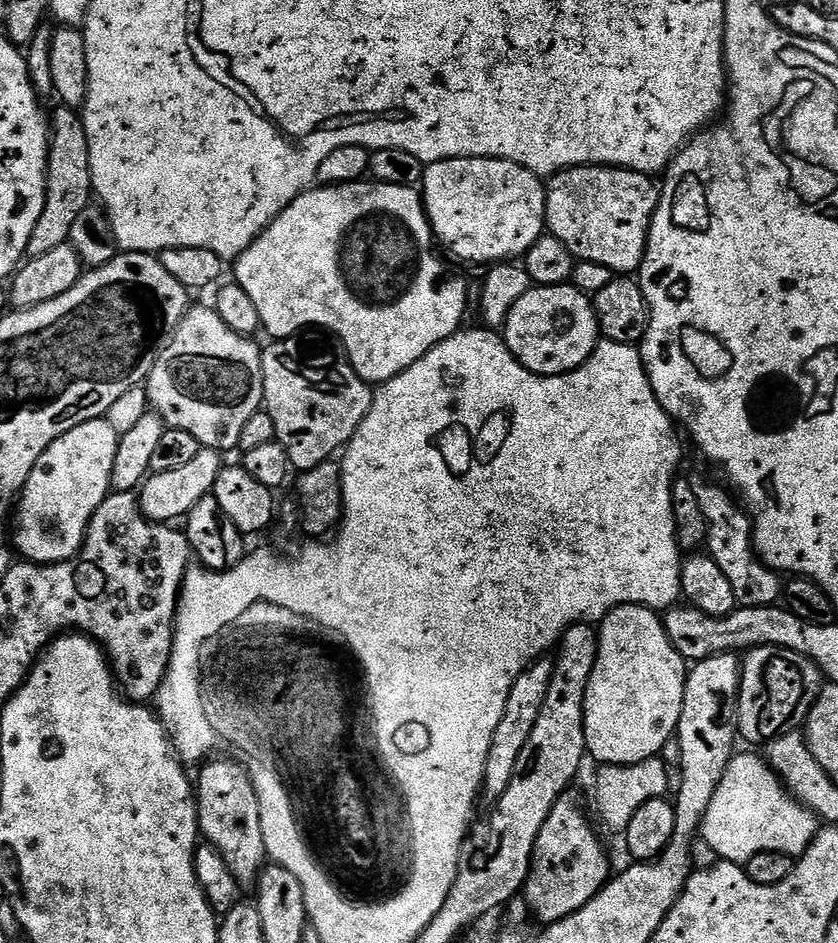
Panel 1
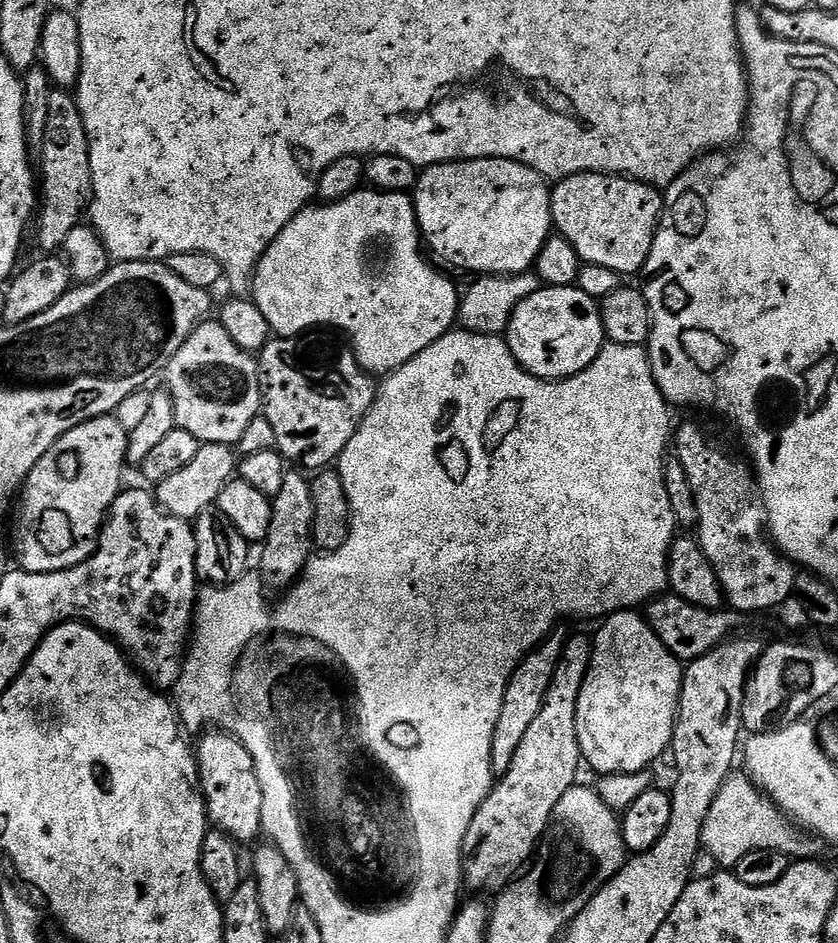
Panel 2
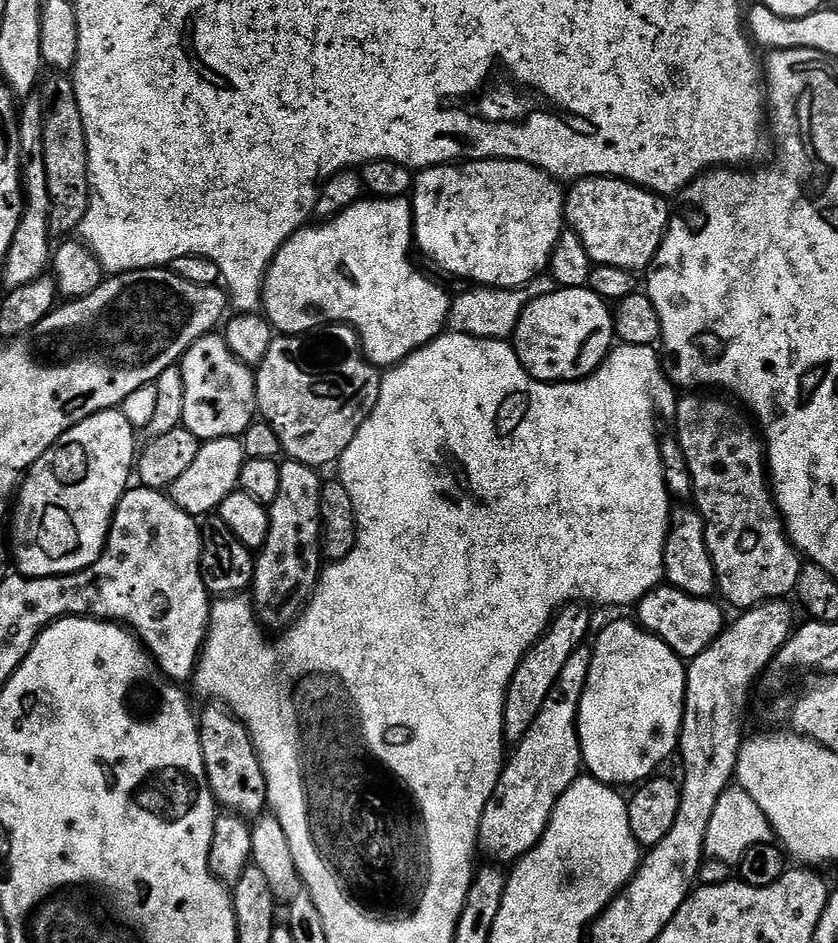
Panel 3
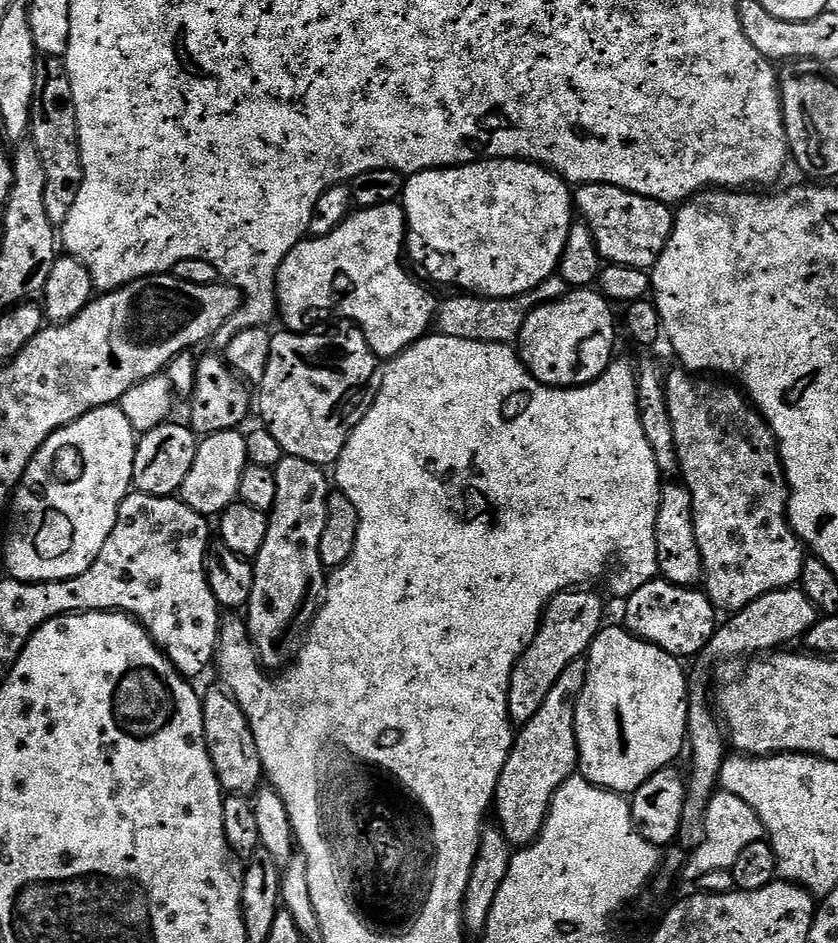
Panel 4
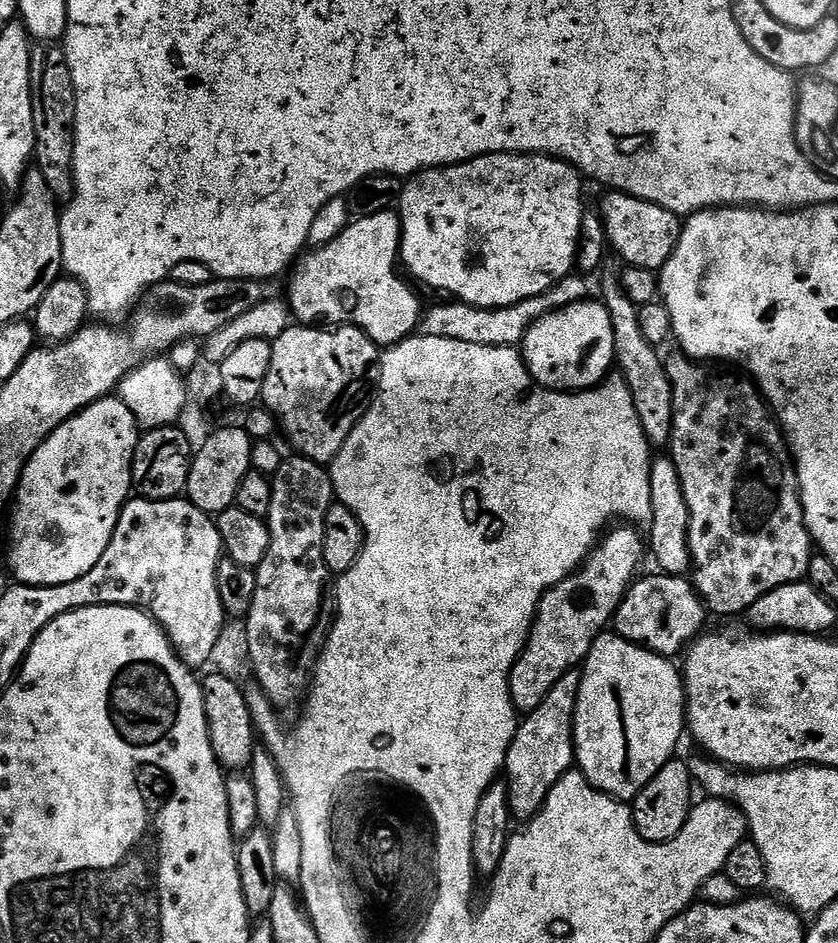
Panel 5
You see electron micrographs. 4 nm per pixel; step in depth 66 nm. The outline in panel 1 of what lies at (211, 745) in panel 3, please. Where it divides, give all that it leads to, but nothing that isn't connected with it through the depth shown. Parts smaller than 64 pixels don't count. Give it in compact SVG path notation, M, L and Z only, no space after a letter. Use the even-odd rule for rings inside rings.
M232 758L209 759L200 770L200 780L198 776L194 784L196 812L200 816L200 835L222 854L240 885L255 885L266 867L269 854L262 834L260 799L254 790L252 779L243 764Z

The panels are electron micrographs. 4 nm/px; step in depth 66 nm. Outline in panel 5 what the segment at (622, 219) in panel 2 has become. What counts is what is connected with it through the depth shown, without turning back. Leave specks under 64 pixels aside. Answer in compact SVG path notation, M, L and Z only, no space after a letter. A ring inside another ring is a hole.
M612 190L607 195L598 205L598 211L604 220L604 230L611 251L616 251L625 260L623 263L633 268L663 268L680 240L681 217L654 202L639 200L625 192Z

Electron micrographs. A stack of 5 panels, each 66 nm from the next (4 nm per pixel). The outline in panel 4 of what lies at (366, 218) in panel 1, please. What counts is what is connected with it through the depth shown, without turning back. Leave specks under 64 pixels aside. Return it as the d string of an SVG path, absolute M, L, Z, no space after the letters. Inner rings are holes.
M399 203L383 204L382 206L374 206L373 208L361 208L353 211L343 222L338 225L330 234L325 236L312 236L301 240L298 246L294 246L294 250L290 250L290 254L286 254L286 258L282 262L282 266L276 275L274 285L274 293L280 299L280 312L284 315L285 329L293 332L303 332L311 329L313 326L319 325L321 322L328 322L331 316L337 316L340 322L351 322L355 327L364 331L366 342L374 350L374 354L378 358L391 358L405 352L409 346L418 343L419 340L433 327L434 317L438 311L437 301L432 301L432 296L420 284L415 284L410 277L404 273L404 268L400 265L400 252L406 248L406 221L404 219L404 209Z

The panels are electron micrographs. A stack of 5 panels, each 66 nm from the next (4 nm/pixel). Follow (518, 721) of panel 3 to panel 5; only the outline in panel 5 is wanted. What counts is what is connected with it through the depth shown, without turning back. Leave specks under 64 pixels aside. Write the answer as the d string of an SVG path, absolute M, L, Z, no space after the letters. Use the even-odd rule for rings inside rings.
M616 528L610 532L588 553L580 567L554 585L536 607L532 633L512 667L506 689L517 713L527 714L542 706L558 678L583 665L592 643L609 627L624 600L624 593L633 583L640 555L646 552L645 545L644 548L640 545L640 536L632 528Z

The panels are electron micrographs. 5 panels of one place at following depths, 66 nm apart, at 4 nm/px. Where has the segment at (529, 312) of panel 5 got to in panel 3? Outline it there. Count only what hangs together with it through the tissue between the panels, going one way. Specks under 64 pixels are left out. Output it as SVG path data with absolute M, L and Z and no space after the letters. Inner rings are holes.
M547 274L535 276L521 288L486 288L483 286L469 287L469 292L461 296L453 295L448 305L447 327L458 334L466 334L483 340L507 341L516 328L518 318L522 318L522 310L530 306L538 298L555 292L557 287L552 277Z

